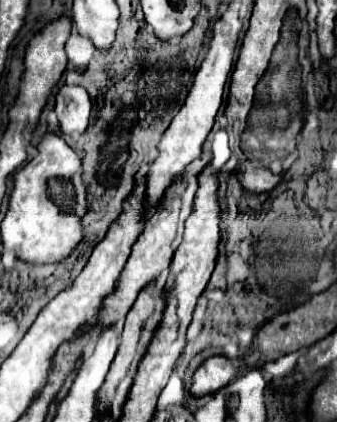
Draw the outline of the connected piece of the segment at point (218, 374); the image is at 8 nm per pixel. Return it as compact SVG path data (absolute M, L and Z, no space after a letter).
M215 356L209 358L203 366L199 366L199 370L193 376L193 386L191 392L195 396L205 396L209 392L215 392L223 386L229 384L229 380L233 380L235 376L241 376L241 370L235 370L233 364L223 358L223 356Z

